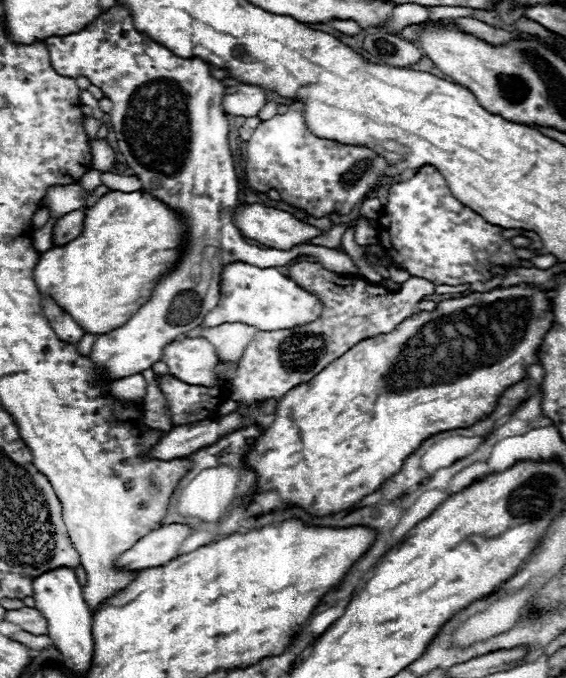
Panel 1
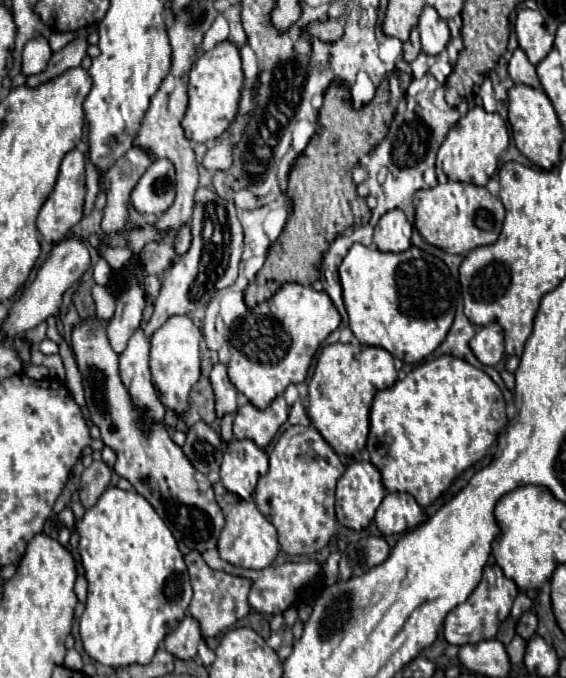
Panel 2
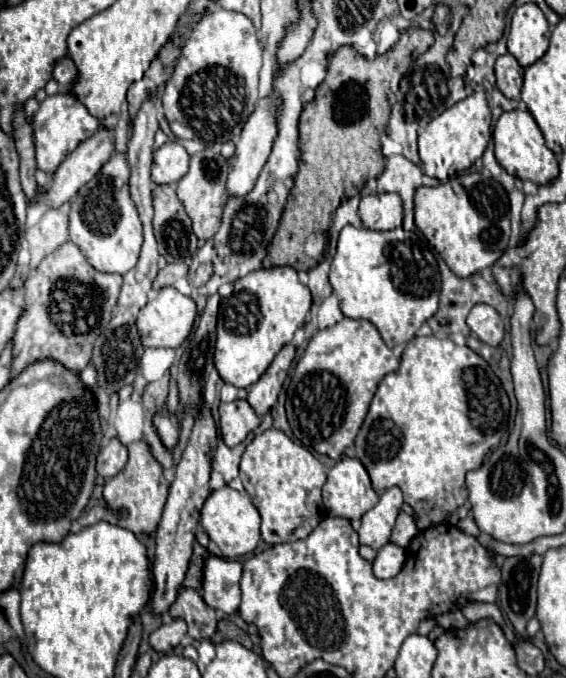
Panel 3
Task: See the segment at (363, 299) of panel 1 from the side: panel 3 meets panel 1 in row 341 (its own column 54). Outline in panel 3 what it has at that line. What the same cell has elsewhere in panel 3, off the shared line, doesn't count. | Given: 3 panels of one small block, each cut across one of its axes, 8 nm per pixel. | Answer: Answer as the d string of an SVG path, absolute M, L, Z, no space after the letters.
M66 242L58 250L54 250L50 256L46 256L40 266L30 274L30 278L24 282L22 294L24 294L24 314L18 320L16 334L14 334L14 348L12 348L12 372L20 374L26 370L32 362L42 362L52 358L54 362L60 362L64 368L80 374L86 364L90 362L92 344L100 334L100 328L106 326L112 318L112 308L116 306L118 294L122 286L122 276L118 274L104 274L98 272L88 264L82 250Z

